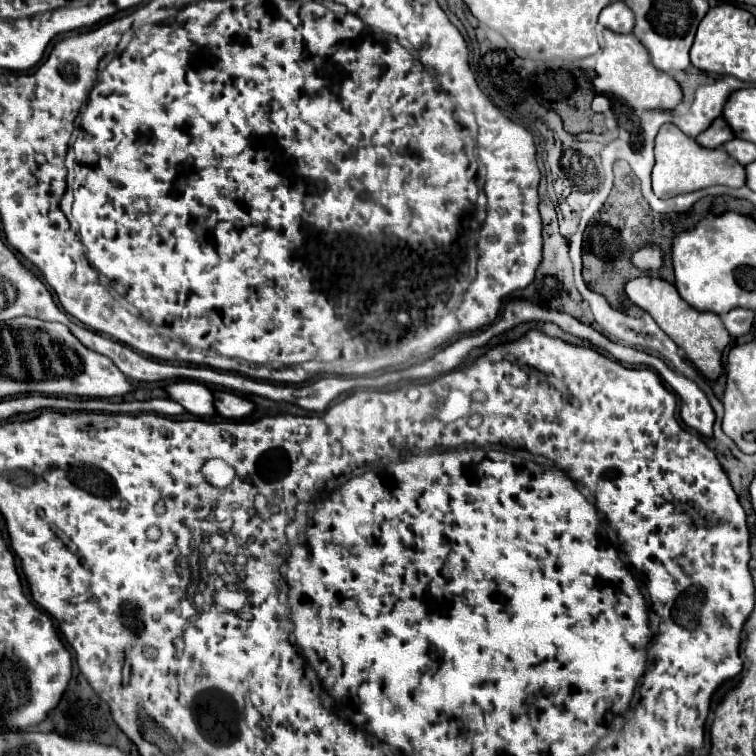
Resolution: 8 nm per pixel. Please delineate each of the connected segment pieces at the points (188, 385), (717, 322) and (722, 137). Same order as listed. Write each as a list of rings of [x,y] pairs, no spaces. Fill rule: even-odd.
[[[178,381],[166,387],[166,391],[170,393],[170,397],[174,401],[178,401],[182,407],[186,407],[188,413],[192,413],[194,417],[214,417],[216,409],[214,409],[214,395],[212,389],[208,389],[202,383],[194,383],[194,381]]]
[[[638,277],[626,283],[626,295],[628,299],[650,313],[654,321],[658,321],[660,329],[678,345],[684,349],[686,357],[692,361],[692,365],[710,381],[718,379],[722,373],[722,353],[730,341],[730,335],[726,333],[722,319],[716,313],[704,313],[690,307],[682,297],[678,295],[676,287],[664,279],[658,277]]]
[[[722,117],[714,119],[712,125],[710,125],[704,133],[700,133],[700,135],[696,137],[698,145],[702,145],[702,147],[706,147],[706,149],[722,147],[722,145],[724,145],[726,141],[730,141],[730,139],[734,139],[734,133],[730,131],[728,123],[726,123]]]

